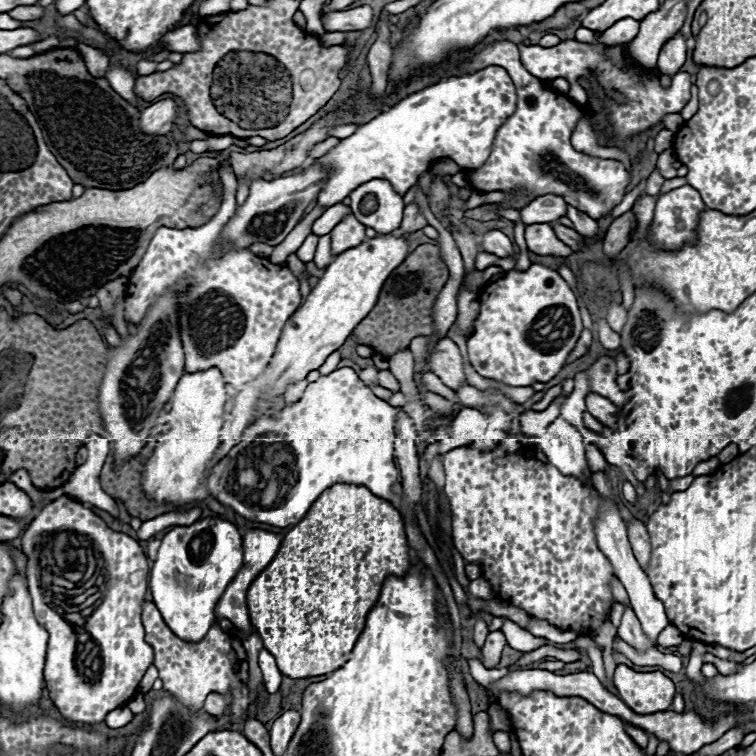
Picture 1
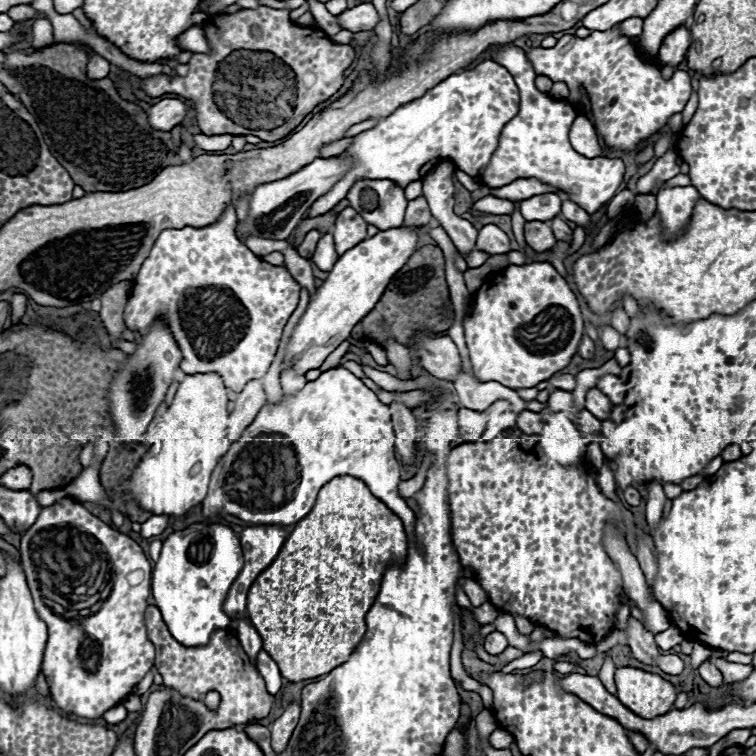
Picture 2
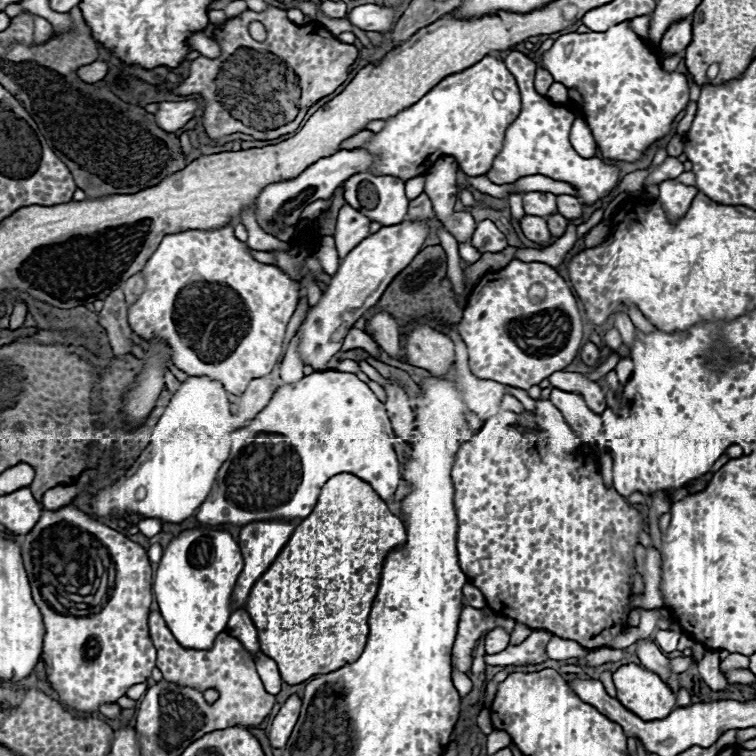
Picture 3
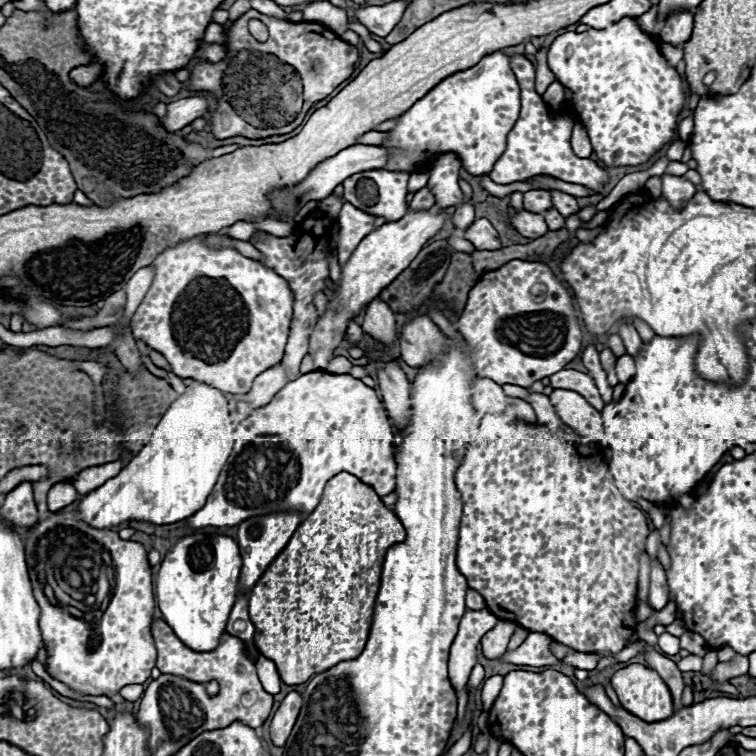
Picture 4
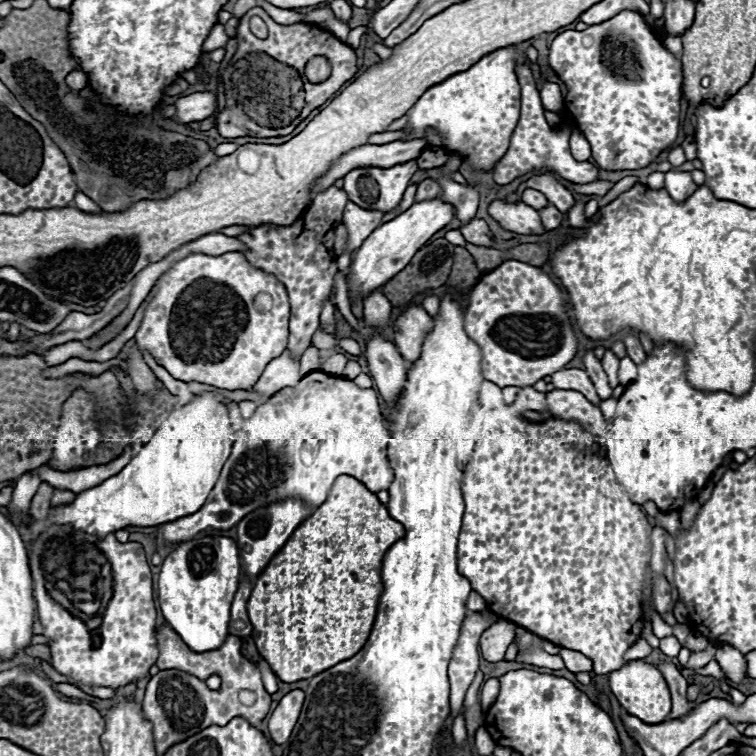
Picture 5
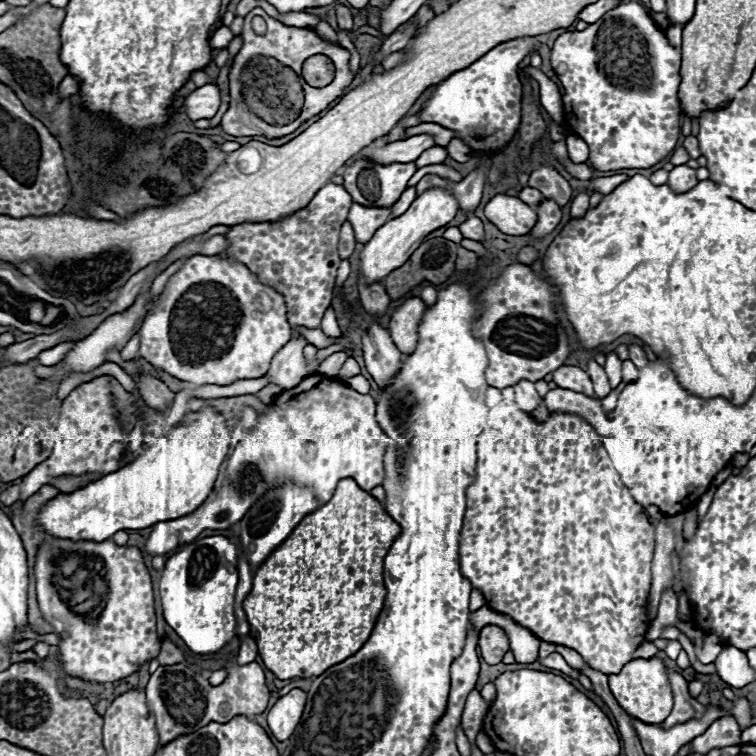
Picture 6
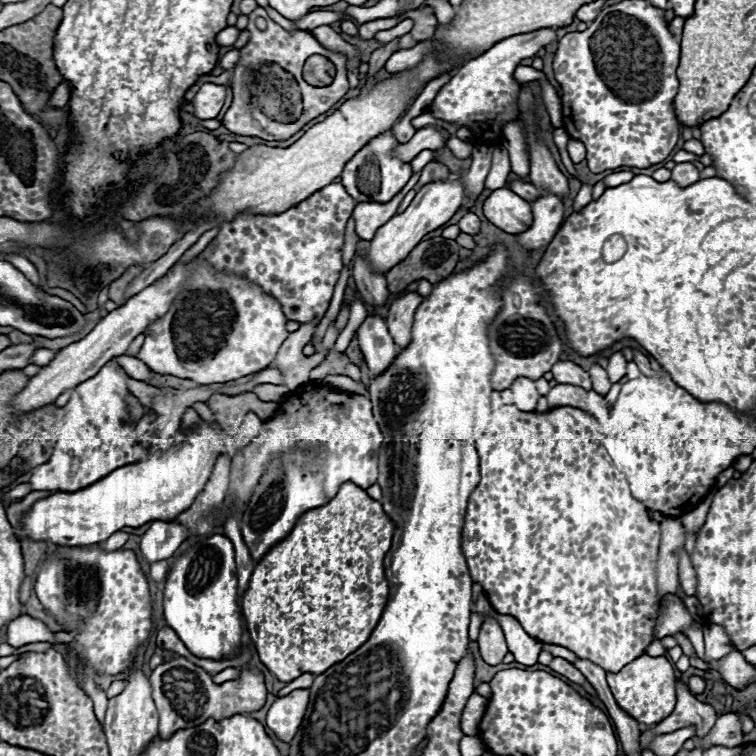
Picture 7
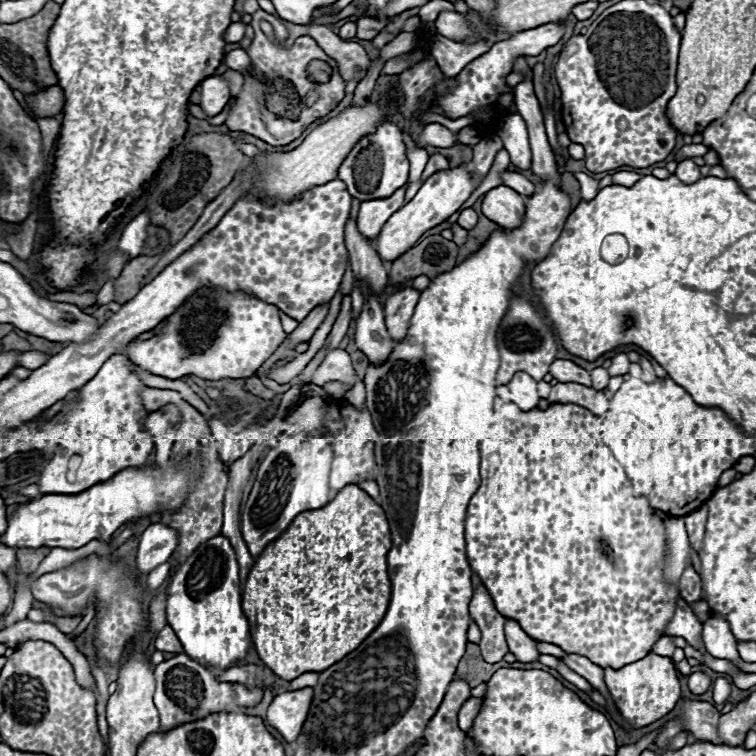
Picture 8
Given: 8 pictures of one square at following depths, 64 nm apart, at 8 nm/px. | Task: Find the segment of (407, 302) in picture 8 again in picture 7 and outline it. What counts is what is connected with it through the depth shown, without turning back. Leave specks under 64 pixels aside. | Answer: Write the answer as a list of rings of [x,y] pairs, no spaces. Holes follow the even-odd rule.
[[[416,292],[404,294],[396,298],[390,306],[386,324],[390,330],[390,336],[400,348],[406,348],[412,342],[412,324],[414,324],[414,314],[418,306],[422,304],[422,296]]]

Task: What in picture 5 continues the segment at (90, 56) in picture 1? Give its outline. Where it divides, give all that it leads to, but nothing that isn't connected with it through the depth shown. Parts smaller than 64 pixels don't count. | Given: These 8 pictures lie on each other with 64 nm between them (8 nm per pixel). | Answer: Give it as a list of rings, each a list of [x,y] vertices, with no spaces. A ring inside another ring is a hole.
[[[72,70],[72,72],[68,74],[66,82],[68,82],[68,86],[70,86],[72,90],[82,90],[82,88],[88,86],[88,74],[82,72],[82,70]]]

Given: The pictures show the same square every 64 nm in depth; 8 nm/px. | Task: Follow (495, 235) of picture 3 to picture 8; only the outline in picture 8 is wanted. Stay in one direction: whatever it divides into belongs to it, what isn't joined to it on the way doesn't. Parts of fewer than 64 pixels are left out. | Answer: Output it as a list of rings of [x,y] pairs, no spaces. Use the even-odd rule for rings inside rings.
[[[472,208],[464,210],[460,214],[460,218],[458,218],[458,226],[462,226],[464,230],[472,230],[476,226],[476,222],[478,222],[478,216],[476,216],[476,212]]]

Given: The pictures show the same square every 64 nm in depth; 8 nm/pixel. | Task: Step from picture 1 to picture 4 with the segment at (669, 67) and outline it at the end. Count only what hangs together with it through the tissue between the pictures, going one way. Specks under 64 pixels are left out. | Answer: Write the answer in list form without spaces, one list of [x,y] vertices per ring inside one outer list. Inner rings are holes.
[[[694,12],[670,14],[660,32],[660,42],[672,44],[672,46],[684,46],[692,34],[692,18],[694,18]]]

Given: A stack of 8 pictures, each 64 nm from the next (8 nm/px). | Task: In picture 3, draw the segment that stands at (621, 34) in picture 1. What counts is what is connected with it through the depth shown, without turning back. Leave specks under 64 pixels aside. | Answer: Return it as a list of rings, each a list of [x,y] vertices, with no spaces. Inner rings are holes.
[[[636,16],[636,18],[632,18],[628,24],[630,24],[630,28],[632,28],[640,38],[644,38],[646,32],[648,32],[648,22],[650,22],[650,16]]]

